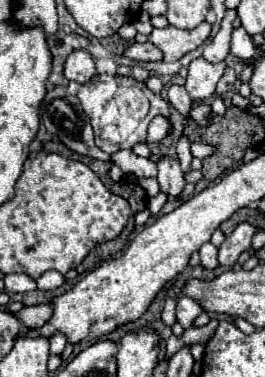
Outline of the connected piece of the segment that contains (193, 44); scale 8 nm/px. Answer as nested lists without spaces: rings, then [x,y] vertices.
[[[202,22],[200,26],[196,26],[192,30],[180,30],[174,26],[168,26],[164,30],[154,28],[152,34],[148,36],[148,40],[162,50],[164,62],[176,62],[190,50],[198,48],[208,36],[210,36],[210,24]]]

